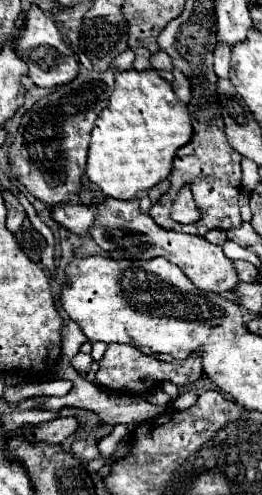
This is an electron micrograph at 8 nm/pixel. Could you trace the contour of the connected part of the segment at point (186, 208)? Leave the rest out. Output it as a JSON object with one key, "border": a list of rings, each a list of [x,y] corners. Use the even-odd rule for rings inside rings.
{"border":[[[183,187],[171,207],[171,217],[177,223],[195,223],[201,216],[199,209],[194,205],[193,196],[189,187]]]}

